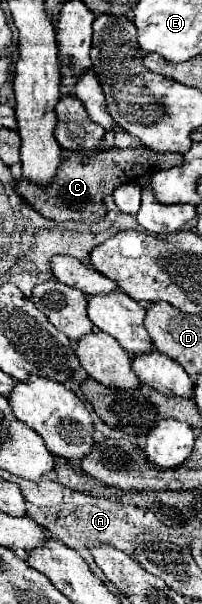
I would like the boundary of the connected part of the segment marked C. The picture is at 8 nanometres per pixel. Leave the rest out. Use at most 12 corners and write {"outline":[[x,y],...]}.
{"outline":[[147,147],[73,155],[51,187],[19,179],[19,195],[53,221],[99,223],[141,165],[183,165]]}

